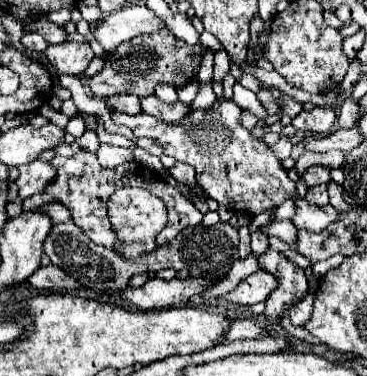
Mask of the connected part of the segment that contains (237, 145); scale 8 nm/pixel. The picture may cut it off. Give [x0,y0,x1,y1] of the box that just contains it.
[112,98,338,232]

